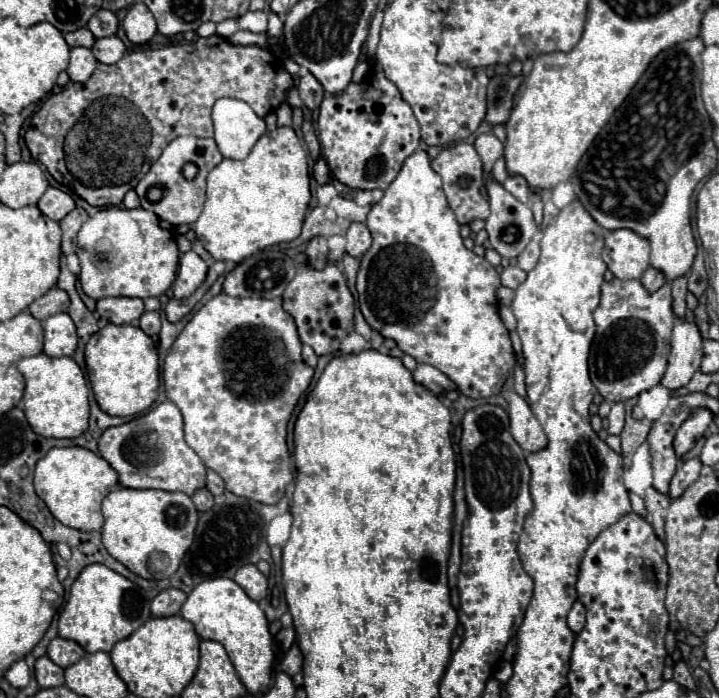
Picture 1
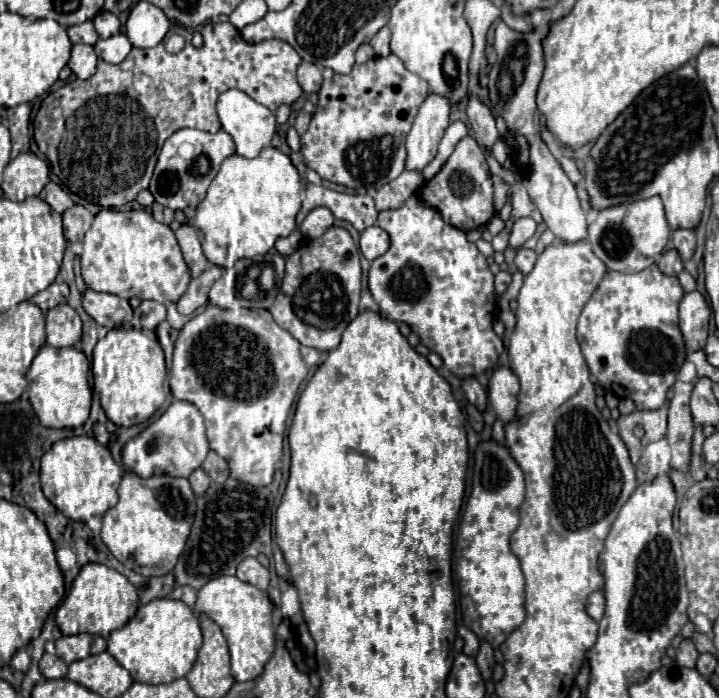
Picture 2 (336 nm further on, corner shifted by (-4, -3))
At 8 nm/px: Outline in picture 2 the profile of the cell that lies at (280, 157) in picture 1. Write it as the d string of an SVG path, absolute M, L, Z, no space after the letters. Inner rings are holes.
M269 146L253 160L229 156L213 178L207 196L197 206L195 230L209 262L231 268L241 258L253 258L273 250L279 238L295 230L295 216L301 210L301 176L291 158Z

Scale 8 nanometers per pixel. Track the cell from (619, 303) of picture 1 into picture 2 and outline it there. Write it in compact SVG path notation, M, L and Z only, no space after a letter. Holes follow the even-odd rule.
M649 266L637 274L607 272L595 294L581 312L577 324L577 338L591 374L597 382L617 398L631 398L637 410L655 410L667 402L667 390L673 386L675 376L685 362L685 346L677 326L679 302L683 298L681 284L675 276L665 276L657 266Z

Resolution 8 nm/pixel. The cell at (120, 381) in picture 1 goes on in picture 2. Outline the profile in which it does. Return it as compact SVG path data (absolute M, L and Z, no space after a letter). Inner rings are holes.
M135 328L109 330L107 336L101 338L93 350L91 370L94 378L93 390L99 390L101 408L105 410L107 418L117 426L133 426L149 420L165 400L163 387L167 382L167 368L164 352L155 333L145 334Z

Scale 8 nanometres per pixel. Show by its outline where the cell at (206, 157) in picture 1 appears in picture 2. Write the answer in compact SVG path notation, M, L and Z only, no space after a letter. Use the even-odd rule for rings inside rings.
M189 128L177 130L175 134L171 134L165 140L165 144L163 144L163 148L159 152L159 158L157 158L157 166L155 166L153 178L151 178L149 192L153 194L155 202L159 202L165 208L171 208L171 210L197 208L197 204L205 198L205 192L207 192L211 180L219 172L221 162L227 156L231 156L231 154L235 154L235 144L233 144L231 136L225 130L219 130L215 134L201 132L201 130L189 130ZM199 156L207 156L207 160L209 160L209 172L203 174L203 176L191 176L189 174L189 168L191 168L191 164Z

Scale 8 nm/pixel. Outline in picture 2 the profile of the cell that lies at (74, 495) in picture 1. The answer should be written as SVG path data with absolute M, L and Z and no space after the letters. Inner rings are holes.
M89 436L59 440L41 458L41 488L45 498L55 504L63 516L75 522L87 522L93 516L101 518L109 508L113 508L117 504L121 478L123 468L113 460L111 452Z

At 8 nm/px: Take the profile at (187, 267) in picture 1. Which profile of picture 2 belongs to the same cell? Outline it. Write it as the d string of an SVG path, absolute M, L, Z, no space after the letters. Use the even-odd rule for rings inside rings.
M181 224L181 228L175 232L175 236L177 236L177 242L181 246L183 258L185 258L187 266L189 266L189 270L191 270L191 276L193 278L201 276L209 262L207 262L203 250L201 250L201 242L197 238L197 232L189 224Z

